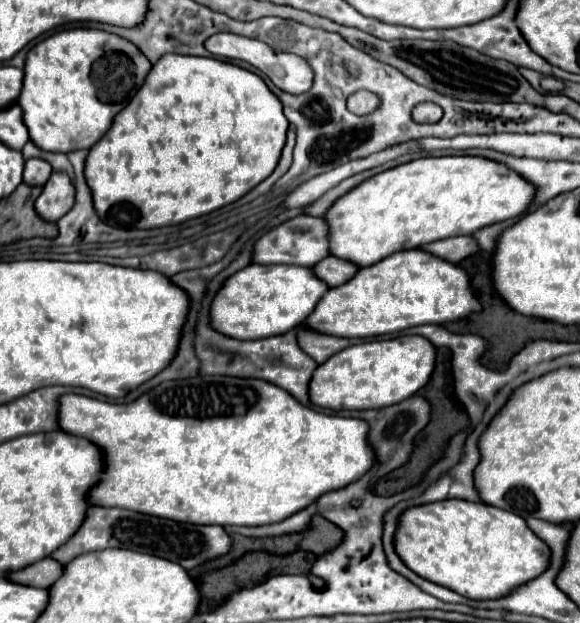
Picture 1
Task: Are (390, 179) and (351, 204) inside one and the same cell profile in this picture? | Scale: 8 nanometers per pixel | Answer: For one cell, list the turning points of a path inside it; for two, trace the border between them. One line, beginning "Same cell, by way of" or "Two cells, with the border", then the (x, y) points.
Same cell, by way of (383, 184), (362, 205)

